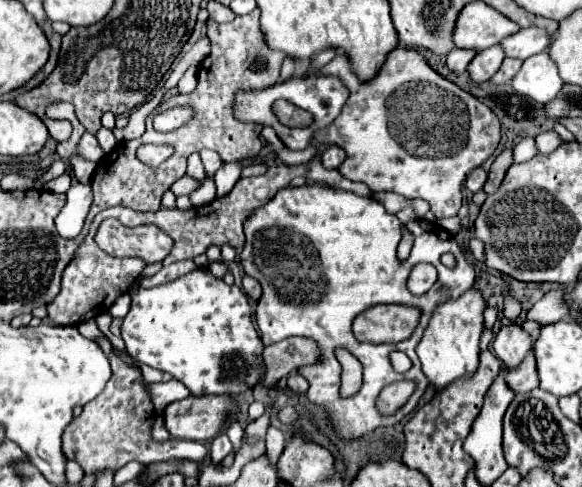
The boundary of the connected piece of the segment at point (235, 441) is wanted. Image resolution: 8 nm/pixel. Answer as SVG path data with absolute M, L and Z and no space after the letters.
M236 419L229 420L225 432L232 442L234 449L239 449L244 435L244 429L238 421Z

